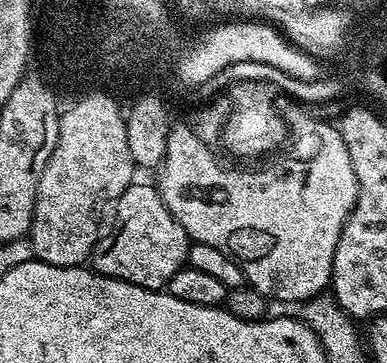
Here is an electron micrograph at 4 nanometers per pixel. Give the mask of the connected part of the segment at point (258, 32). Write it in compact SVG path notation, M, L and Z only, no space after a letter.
M218 23L213 27L207 26L206 39L194 47L194 55L190 55L190 67L194 71L202 71L202 75L219 75L225 66L237 67L240 61L246 61L249 64L263 63L272 65L284 73L288 73L297 79L316 79L319 78L315 57L299 50L286 38L279 33L273 26L266 27L248 27L236 23Z

